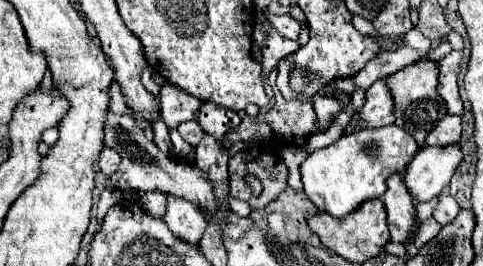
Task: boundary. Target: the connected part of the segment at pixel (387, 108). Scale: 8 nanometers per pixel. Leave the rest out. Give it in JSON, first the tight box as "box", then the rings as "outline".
{"box":[360,79,394,127],"outline":[[[378,79],[366,91],[366,103],[360,109],[360,115],[368,119],[368,127],[384,127],[394,123],[394,101],[386,79]]]}

